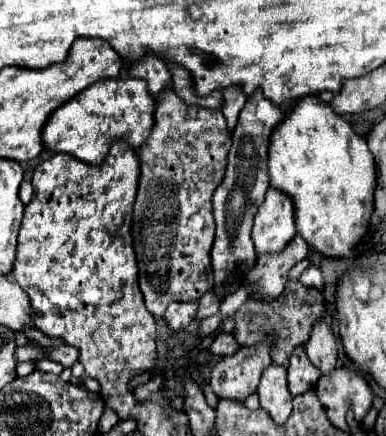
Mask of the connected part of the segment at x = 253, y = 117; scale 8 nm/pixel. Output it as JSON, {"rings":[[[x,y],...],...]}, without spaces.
{"rings":[[[256,90],[244,104],[238,116],[238,124],[232,132],[232,148],[228,154],[228,168],[222,184],[214,192],[212,208],[214,208],[214,220],[216,220],[216,240],[212,246],[212,268],[214,268],[214,286],[220,288],[224,284],[224,278],[232,270],[240,268],[252,268],[256,262],[256,250],[250,238],[252,218],[256,214],[256,208],[262,204],[264,194],[270,186],[268,178],[268,144],[270,134],[276,124],[282,120],[282,110],[274,106],[268,98],[264,98],[262,90]]]}

